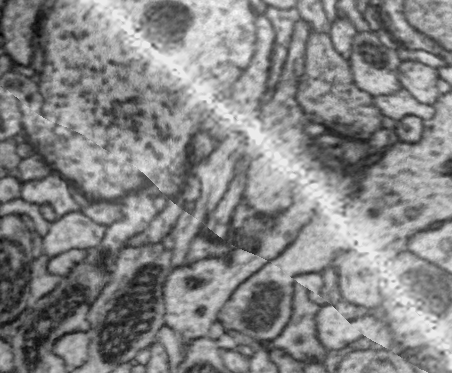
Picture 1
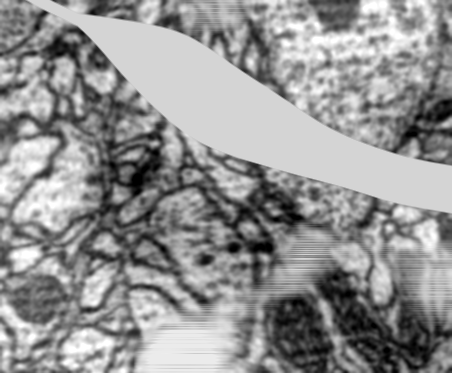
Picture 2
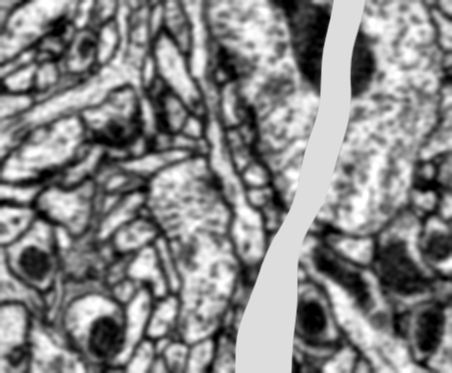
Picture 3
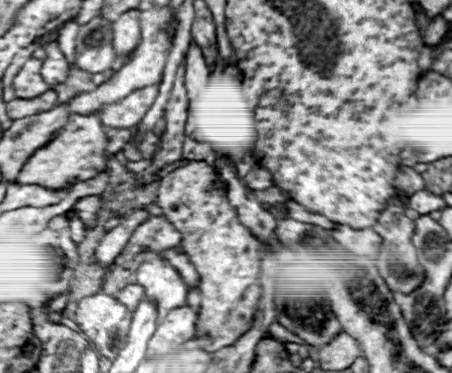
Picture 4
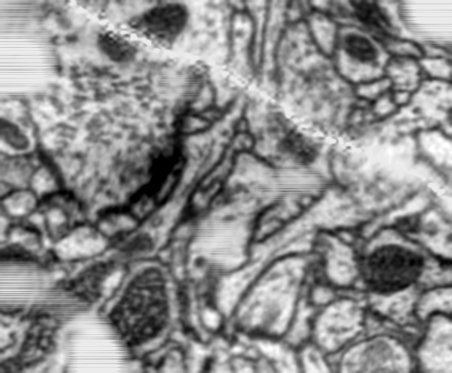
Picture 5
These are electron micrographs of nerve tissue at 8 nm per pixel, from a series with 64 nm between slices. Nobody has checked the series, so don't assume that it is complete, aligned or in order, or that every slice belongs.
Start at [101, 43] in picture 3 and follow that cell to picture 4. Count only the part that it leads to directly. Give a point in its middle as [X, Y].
[127, 29]

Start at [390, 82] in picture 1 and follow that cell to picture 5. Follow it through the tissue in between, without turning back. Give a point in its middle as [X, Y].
[362, 59]

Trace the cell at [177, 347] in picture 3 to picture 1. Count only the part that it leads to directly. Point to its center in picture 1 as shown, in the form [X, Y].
[234, 362]

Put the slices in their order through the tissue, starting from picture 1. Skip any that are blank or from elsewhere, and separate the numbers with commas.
1, 5, 2, 4, 3

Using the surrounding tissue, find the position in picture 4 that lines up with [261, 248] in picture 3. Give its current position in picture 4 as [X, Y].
[281, 242]

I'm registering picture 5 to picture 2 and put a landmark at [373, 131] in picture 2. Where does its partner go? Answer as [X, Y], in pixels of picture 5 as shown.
[83, 150]

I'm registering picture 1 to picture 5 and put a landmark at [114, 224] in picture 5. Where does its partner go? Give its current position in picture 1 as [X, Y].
[112, 215]

